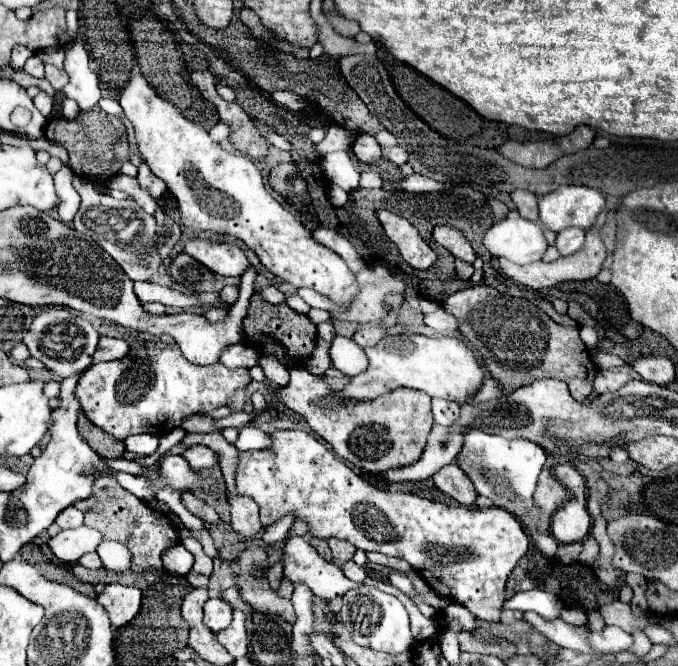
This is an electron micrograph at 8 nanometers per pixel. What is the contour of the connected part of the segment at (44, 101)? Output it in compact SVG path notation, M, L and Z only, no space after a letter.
M40 92L40 94L34 98L34 104L36 104L36 108L48 118L50 112L52 112L52 106L54 106L54 98L48 96L46 92Z

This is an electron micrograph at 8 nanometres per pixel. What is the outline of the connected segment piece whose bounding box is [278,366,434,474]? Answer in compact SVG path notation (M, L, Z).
M294 366L290 370L290 384L278 392L278 398L288 408L302 414L310 428L320 434L340 458L366 472L378 474L390 468L402 468L420 458L434 422L428 394L412 388L396 388L374 400L342 400L328 408L314 404L314 398L332 396L332 386L324 378L310 374L304 366Z

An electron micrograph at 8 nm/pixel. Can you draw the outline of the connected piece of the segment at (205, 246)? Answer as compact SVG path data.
M190 238L184 252L222 276L242 276L248 266L244 250L232 242L212 242L204 238Z

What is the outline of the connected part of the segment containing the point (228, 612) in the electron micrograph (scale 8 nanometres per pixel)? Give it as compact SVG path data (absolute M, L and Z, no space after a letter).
M210 598L204 604L204 624L212 632L220 632L228 628L230 622L232 622L232 608L222 598Z

